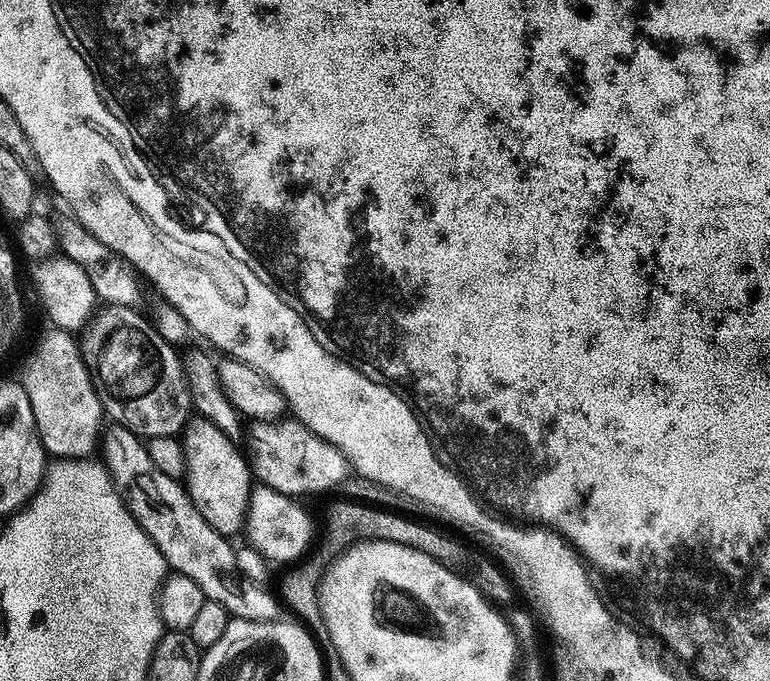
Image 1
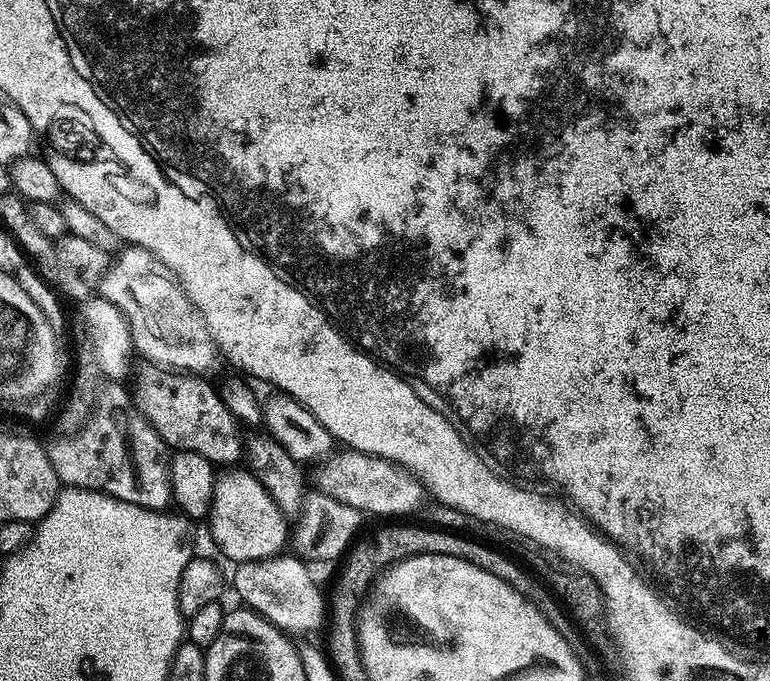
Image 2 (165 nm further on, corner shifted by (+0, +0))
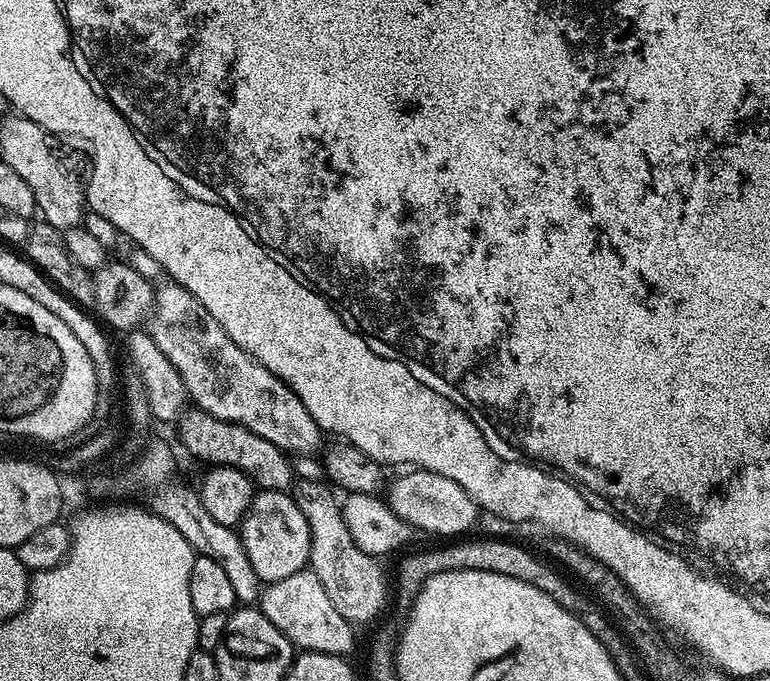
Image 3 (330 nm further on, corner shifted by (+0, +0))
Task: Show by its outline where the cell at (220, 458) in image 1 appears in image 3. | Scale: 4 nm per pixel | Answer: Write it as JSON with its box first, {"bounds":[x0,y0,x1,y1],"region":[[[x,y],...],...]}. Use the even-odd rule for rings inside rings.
{"bounds":[238,491,310,585],"region":[[[257,491],[238,525],[240,541],[246,548],[246,558],[254,566],[254,574],[265,585],[275,584],[309,567],[310,526],[288,492]]]}

